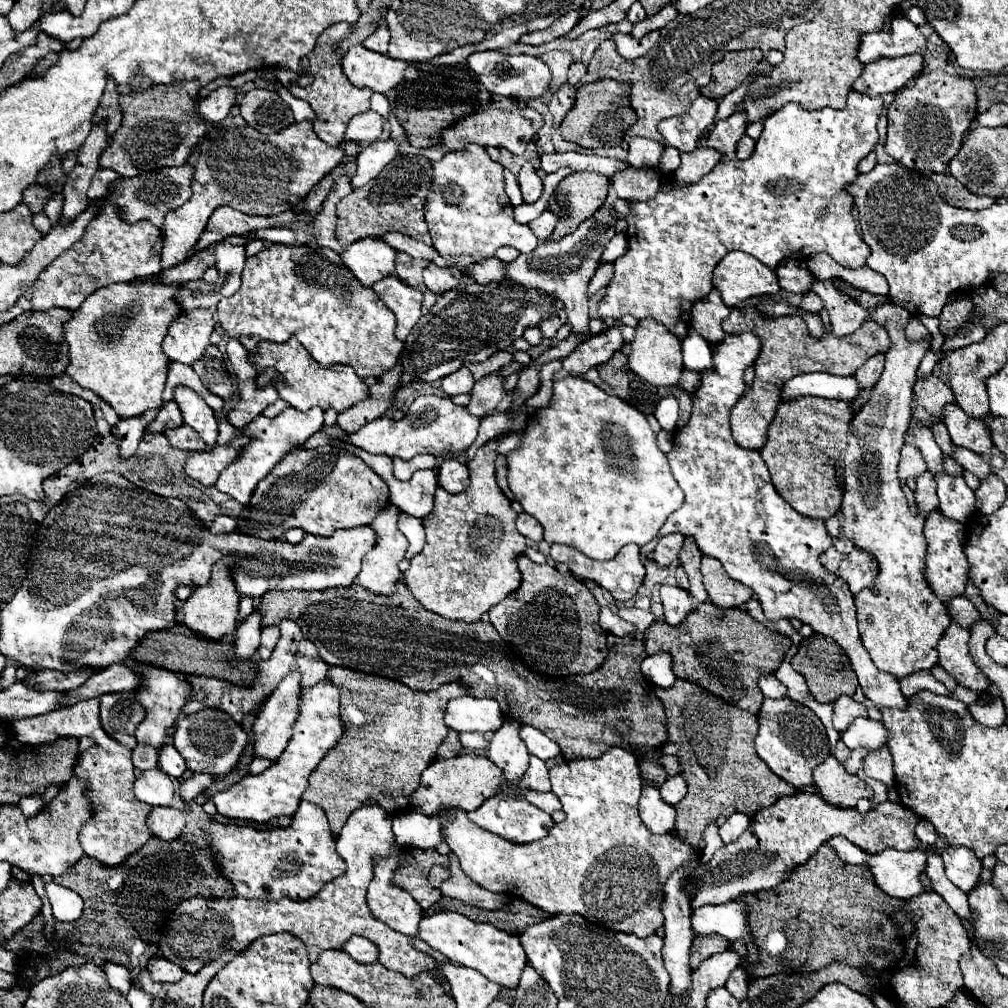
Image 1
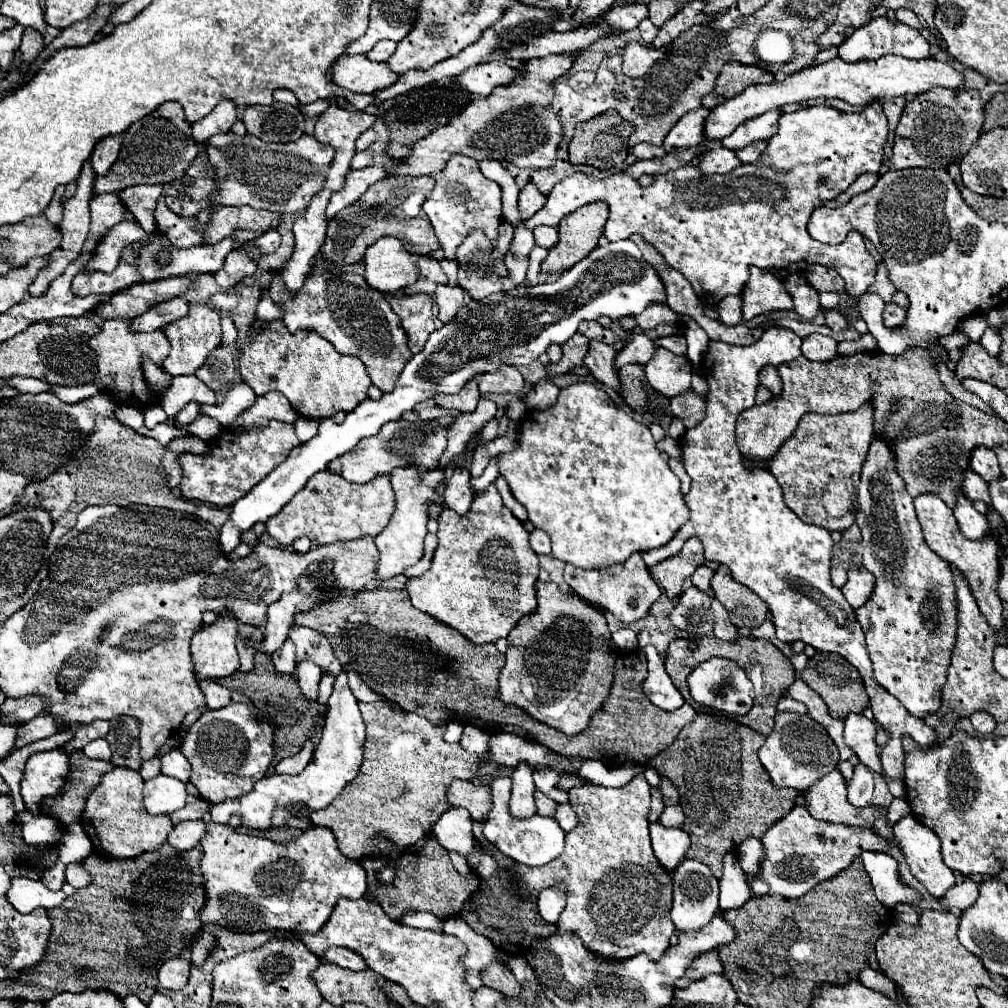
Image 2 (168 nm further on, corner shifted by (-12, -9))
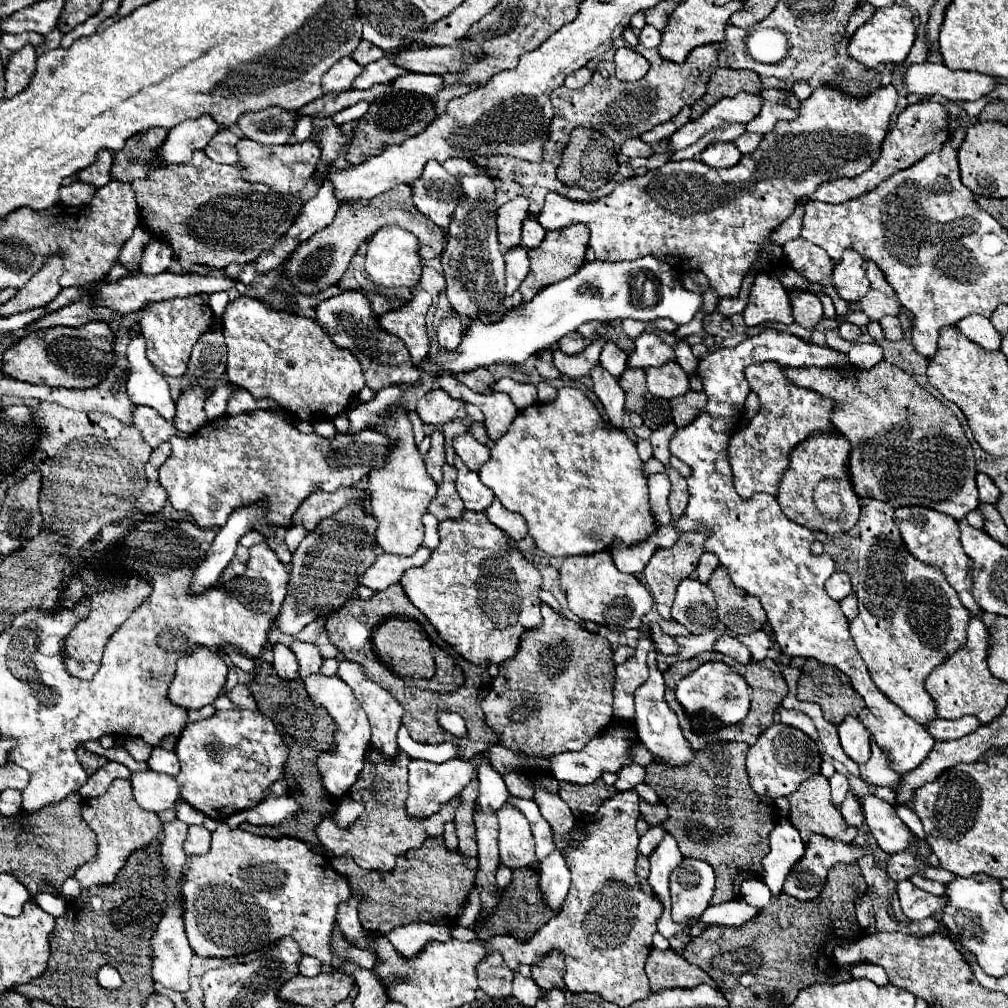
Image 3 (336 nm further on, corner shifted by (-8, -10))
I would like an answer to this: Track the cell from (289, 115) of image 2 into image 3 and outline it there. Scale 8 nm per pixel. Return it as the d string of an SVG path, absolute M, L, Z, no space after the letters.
M267 107L255 113L243 113L237 121L245 137L263 145L283 145L295 131L295 113L281 107Z

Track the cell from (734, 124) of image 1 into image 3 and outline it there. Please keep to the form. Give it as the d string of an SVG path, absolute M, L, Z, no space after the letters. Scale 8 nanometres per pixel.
M767 87L761 91L765 95L765 103L761 107L761 113L745 125L749 133L769 133L773 131L775 123L779 119L795 119L799 113L801 103L793 97L789 89L779 89L779 87Z

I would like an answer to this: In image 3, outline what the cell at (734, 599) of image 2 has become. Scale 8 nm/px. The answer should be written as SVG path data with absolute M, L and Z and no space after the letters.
M719 565L711 579L709 589L715 593L719 621L733 633L753 633L759 631L765 623L765 611L757 597L751 597L747 591L737 589L727 575L727 569Z

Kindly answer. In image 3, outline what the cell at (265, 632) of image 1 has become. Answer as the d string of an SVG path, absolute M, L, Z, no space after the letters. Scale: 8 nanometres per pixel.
M273 645L273 667L281 679L295 679L299 669L293 651L285 645Z

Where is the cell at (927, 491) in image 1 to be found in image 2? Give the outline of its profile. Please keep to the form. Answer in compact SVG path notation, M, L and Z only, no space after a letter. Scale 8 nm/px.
M921 494L915 498L915 510L917 510L917 520L921 524L923 530L923 538L927 542L927 546L939 554L943 560L947 560L949 564L953 564L957 570L961 570L961 574L965 576L971 594L981 610L981 614L987 618L989 626L993 626L995 630L1001 628L1003 618L1001 618L1001 600L995 594L995 586L997 586L997 578L999 578L999 546L993 540L993 536L975 542L975 540L967 540L959 526L957 520L953 518L953 510L945 506L945 502L935 496L935 494Z

